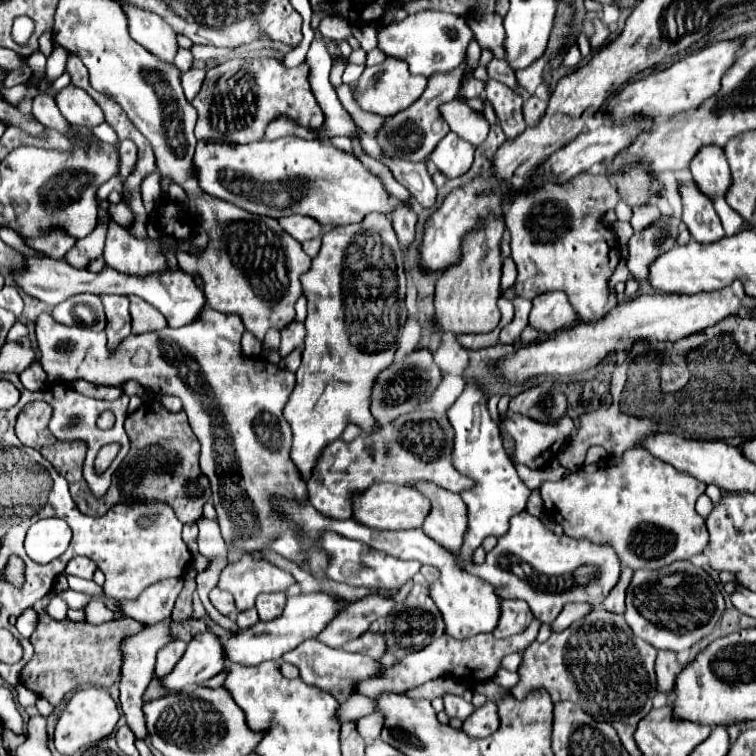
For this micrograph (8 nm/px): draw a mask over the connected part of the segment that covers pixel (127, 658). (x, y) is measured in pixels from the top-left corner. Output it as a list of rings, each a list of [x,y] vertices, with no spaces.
[[[164,620],[160,624],[154,626],[146,626],[140,634],[126,638],[124,646],[122,646],[122,654],[124,654],[124,664],[122,664],[122,680],[120,680],[120,706],[124,710],[124,716],[128,720],[128,726],[132,728],[132,732],[136,734],[136,738],[146,738],[146,724],[144,724],[144,692],[154,676],[154,658],[156,652],[170,642],[170,620]]]

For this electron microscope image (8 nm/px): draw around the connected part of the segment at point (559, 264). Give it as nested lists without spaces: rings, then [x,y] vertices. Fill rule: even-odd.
[[[584,172],[566,184],[544,184],[542,188],[536,188],[530,194],[518,196],[512,204],[512,212],[506,212],[506,226],[512,236],[512,260],[516,262],[518,278],[508,292],[501,291],[501,296],[533,300],[542,292],[562,290],[566,292],[572,308],[576,310],[582,322],[602,318],[606,312],[610,312],[618,304],[618,294],[610,292],[608,282],[620,262],[620,246],[616,242],[616,236],[608,228],[604,228],[600,218],[608,210],[614,210],[617,203],[616,188],[605,175],[594,172]],[[520,278],[528,282],[518,283]]]

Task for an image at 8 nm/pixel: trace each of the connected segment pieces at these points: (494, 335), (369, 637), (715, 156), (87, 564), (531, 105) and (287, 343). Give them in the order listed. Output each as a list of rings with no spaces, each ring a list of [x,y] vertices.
[[[498,328],[492,330],[492,332],[488,332],[488,334],[464,334],[464,336],[458,336],[458,340],[468,350],[488,348],[488,346],[498,344]]]
[[[366,630],[362,636],[346,642],[342,648],[346,652],[360,652],[360,654],[366,654],[366,656],[372,656],[372,658],[380,660],[386,652],[386,642],[384,642],[382,632]]]
[[[704,146],[690,162],[690,172],[698,190],[710,200],[722,198],[730,186],[730,166],[724,150],[718,146]]]
[[[74,558],[74,560],[70,560],[68,564],[66,564],[66,574],[72,574],[72,576],[78,576],[78,578],[86,578],[86,580],[90,580],[92,578],[92,574],[94,574],[94,570],[96,570],[96,564],[90,560],[90,558]]]
[[[530,96],[524,102],[524,120],[526,124],[532,128],[534,124],[538,124],[538,120],[542,120],[542,116],[546,114],[546,102],[538,100],[536,96]]]
[[[296,322],[288,324],[288,326],[282,330],[282,342],[280,342],[280,348],[278,348],[280,358],[284,358],[286,354],[290,354],[290,352],[296,350],[296,348],[302,348],[304,336],[306,336],[306,330],[304,330],[302,324],[296,324]]]

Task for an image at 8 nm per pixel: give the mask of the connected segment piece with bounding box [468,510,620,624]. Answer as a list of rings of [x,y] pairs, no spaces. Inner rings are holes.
[[[522,510],[520,514],[510,518],[510,528],[506,534],[498,538],[494,550],[486,554],[484,564],[470,564],[468,568],[476,576],[498,588],[502,598],[524,600],[528,602],[532,614],[540,622],[552,624],[560,614],[562,606],[568,602],[588,602],[594,608],[600,606],[606,594],[614,588],[620,576],[620,560],[618,554],[610,548],[610,544],[594,544],[586,538],[570,538],[566,534],[550,532],[540,518]],[[500,556],[512,556],[522,560],[528,570],[516,572],[512,568],[500,568]]]

